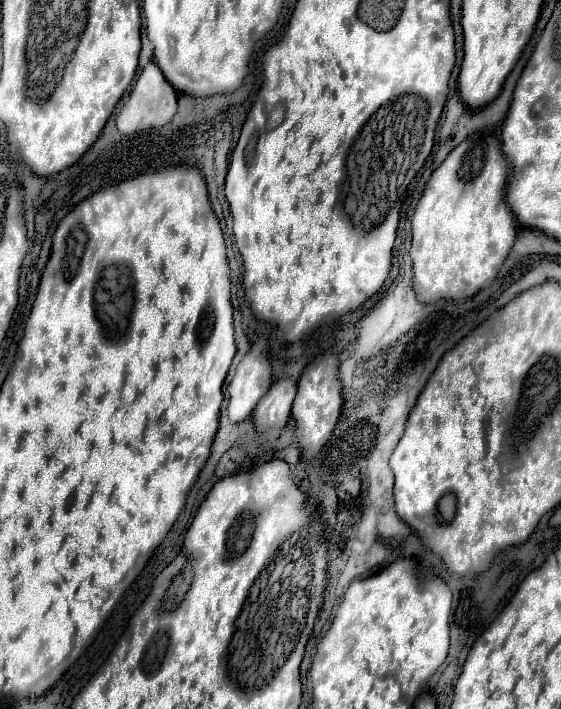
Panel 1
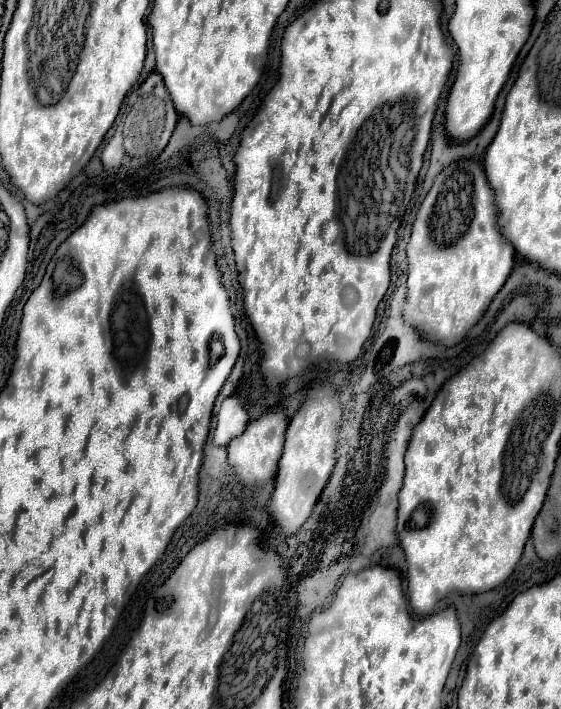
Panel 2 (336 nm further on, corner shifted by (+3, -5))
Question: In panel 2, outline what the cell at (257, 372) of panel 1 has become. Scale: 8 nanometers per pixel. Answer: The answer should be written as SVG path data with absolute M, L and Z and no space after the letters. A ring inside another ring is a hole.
M235 395L227 397L217 413L217 429L213 435L215 445L225 447L233 437L239 437L245 431L247 421L249 421L249 417L247 417L247 411L243 409L241 401Z

